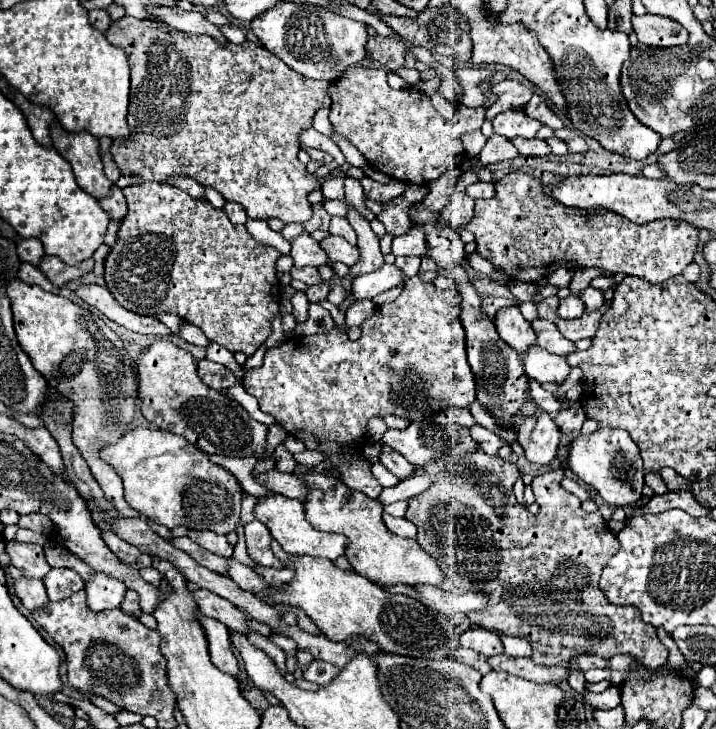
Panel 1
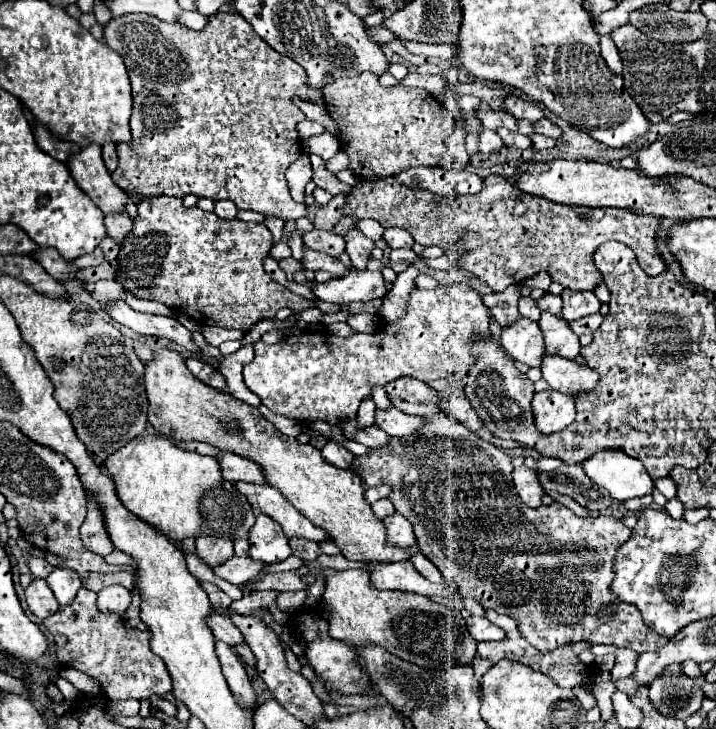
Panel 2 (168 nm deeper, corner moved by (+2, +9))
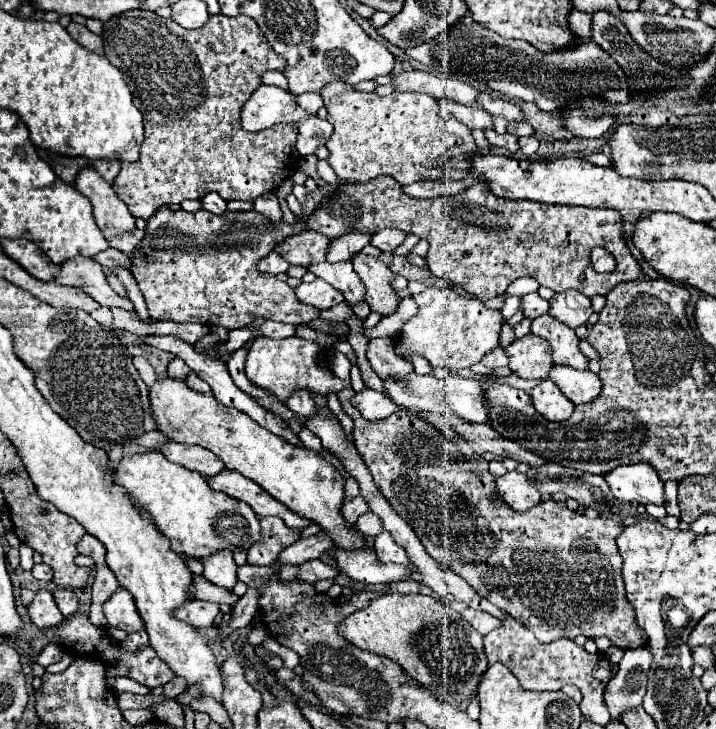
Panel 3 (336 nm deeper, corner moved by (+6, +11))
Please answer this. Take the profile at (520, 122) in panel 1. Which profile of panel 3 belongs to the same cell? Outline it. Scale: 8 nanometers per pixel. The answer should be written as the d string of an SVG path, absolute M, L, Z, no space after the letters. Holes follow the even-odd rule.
M441 99L438 101L439 116L443 119L448 118L448 114L451 113L455 119L459 119L465 127L469 129L491 129L493 127L493 121L491 121L491 115L487 111L483 111L481 107L467 107L467 105L459 105L459 103L451 103L447 99Z

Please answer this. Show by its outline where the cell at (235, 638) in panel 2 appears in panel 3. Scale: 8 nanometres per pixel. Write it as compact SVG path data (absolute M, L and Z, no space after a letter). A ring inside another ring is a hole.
M191 599L187 605L179 605L179 609L173 611L173 617L185 621L191 627L211 627L217 613L219 613L217 603Z

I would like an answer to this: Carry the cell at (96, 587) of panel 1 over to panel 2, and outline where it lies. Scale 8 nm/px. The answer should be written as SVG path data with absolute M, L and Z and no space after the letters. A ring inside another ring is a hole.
M109 585L97 593L97 607L103 613L107 613L107 611L125 613L129 603L131 603L131 591L127 591L125 587L119 587L119 585Z

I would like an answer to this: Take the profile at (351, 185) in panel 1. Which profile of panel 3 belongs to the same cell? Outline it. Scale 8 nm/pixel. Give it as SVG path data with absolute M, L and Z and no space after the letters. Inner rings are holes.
M317 161L317 175L319 175L323 181L327 181L327 183L337 183L337 181L339 181L327 161Z

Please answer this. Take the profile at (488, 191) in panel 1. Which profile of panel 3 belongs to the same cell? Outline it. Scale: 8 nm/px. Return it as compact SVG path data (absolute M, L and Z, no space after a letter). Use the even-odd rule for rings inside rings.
M417 181L403 191L417 199L435 199L439 195L457 195L465 189L465 181Z

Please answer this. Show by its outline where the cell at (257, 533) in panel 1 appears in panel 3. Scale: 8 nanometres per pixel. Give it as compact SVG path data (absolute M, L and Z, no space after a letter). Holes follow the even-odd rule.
M263 517L261 519L261 533L263 541L255 543L247 551L249 565L273 565L279 559L279 553L301 539L299 529L287 527L279 517Z

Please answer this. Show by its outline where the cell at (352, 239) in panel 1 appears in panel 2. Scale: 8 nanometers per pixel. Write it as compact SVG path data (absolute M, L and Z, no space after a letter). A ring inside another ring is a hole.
M357 227L347 229L343 239L347 243L347 253L349 253L349 259L351 259L353 267L355 269L365 269L365 265L369 261L371 247L375 247L375 243L369 237L365 237Z

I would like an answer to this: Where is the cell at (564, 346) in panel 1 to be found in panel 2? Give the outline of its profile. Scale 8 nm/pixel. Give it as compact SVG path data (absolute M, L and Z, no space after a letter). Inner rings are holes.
M541 313L539 327L545 337L545 349L551 355L561 355L567 359L575 359L579 355L579 337L571 331L565 319L555 317L551 313Z

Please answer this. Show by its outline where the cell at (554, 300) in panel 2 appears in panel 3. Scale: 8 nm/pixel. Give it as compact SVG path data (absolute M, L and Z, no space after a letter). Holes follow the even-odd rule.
M529 293L529 295L521 297L521 309L523 309L525 319L535 319L541 313L549 311L549 303L545 299L541 299L537 293Z

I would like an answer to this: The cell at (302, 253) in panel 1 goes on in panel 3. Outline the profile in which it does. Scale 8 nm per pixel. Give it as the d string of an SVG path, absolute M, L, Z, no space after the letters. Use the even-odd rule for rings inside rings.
M351 261L343 263L315 263L309 267L317 277L325 279L329 285L339 289L349 305L359 305L365 301L367 289L363 289L363 283L359 281L359 275L353 271Z

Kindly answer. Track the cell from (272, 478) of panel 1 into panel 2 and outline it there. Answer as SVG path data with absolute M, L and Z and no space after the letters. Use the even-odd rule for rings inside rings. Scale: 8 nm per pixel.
M225 453L221 459L221 473L227 481L251 481L251 483L267 483L263 469L255 461L247 461L235 453Z

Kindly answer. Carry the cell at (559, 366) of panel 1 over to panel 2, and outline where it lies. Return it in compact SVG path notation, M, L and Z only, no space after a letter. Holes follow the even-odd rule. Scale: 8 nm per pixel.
M543 355L541 371L543 371L543 379L555 391L561 391L573 397L593 389L599 379L599 375L587 365L579 365L577 361L563 359L559 355Z

